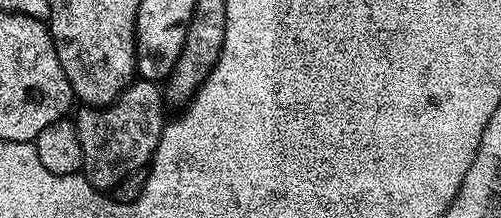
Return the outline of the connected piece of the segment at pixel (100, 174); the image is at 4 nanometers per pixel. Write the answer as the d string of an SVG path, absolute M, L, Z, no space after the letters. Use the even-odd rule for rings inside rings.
M135 79L111 105L79 108L78 117L73 118L73 123L80 139L81 172L94 189L113 190L120 179L149 166L162 134L162 105L164 93L155 82Z

